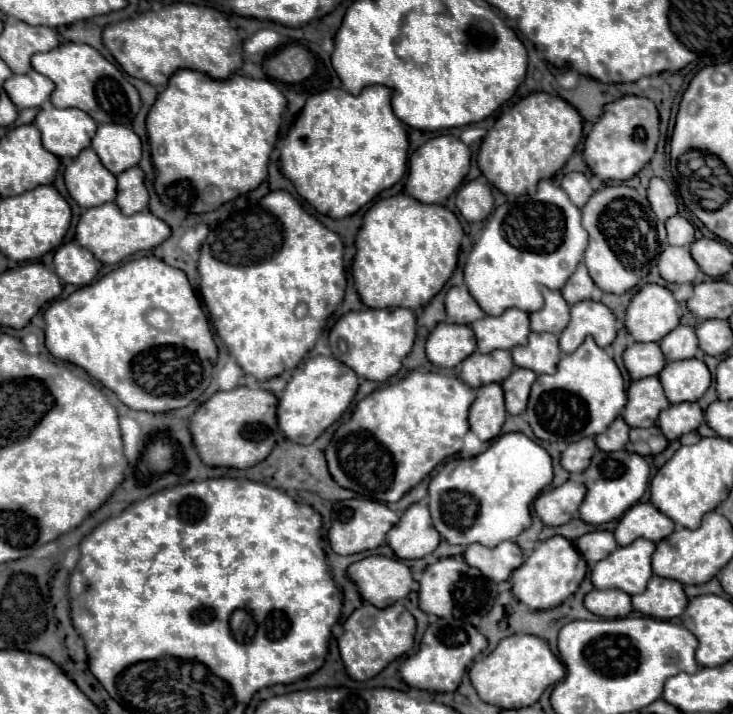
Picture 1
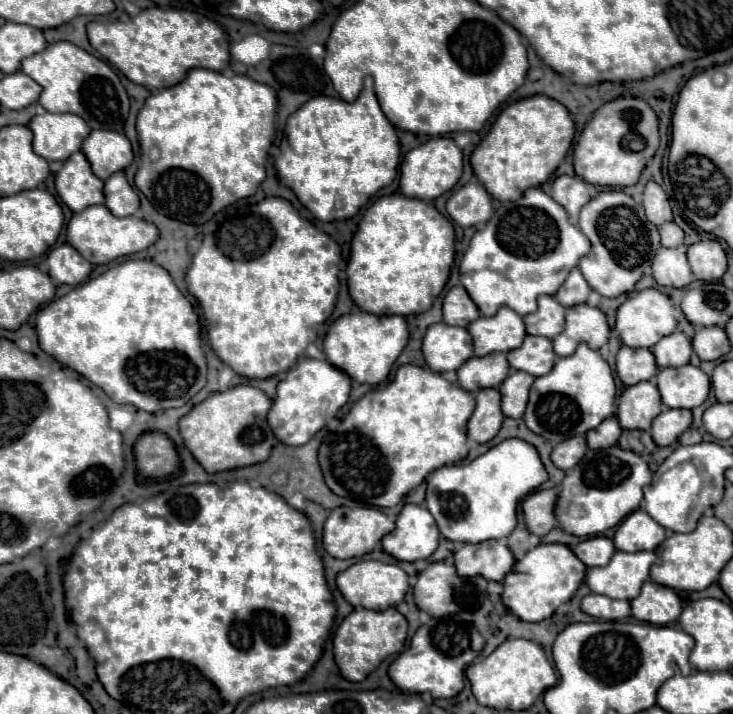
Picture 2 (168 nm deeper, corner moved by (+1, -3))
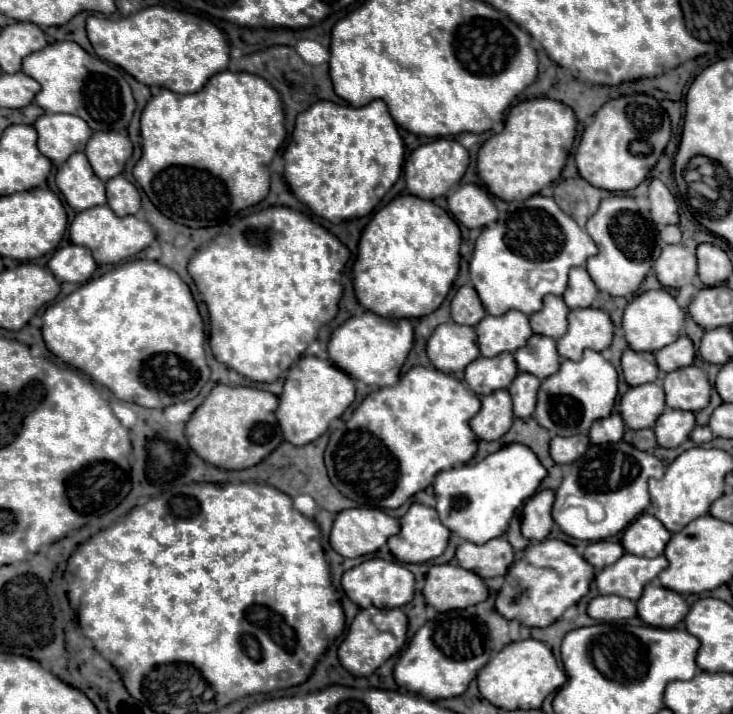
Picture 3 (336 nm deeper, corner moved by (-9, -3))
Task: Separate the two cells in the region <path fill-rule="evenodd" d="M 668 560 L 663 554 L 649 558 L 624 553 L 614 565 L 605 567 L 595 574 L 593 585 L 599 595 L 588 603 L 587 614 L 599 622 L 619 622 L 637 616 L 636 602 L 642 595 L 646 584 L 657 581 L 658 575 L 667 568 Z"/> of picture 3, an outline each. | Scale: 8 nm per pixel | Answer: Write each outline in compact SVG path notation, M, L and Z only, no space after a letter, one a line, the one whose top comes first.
M625 552L614 565L595 574L593 585L600 595L620 595L635 602L646 584L657 581L667 565L668 560L663 554L649 558Z
M597 595L587 606L587 614L599 622L619 622L637 616L636 602L620 595Z

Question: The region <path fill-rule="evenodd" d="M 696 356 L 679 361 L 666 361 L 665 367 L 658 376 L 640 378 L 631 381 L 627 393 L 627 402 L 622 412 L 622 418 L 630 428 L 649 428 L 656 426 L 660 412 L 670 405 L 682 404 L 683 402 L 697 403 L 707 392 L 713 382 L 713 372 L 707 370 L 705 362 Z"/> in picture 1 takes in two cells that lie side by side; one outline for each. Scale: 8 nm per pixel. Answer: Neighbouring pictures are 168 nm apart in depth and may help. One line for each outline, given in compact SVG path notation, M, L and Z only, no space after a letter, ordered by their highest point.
M696 356L679 361L666 361L658 374L662 390L670 405L683 402L697 403L713 382L713 372Z
M658 376L631 381L622 418L630 428L656 426L660 412L670 406Z

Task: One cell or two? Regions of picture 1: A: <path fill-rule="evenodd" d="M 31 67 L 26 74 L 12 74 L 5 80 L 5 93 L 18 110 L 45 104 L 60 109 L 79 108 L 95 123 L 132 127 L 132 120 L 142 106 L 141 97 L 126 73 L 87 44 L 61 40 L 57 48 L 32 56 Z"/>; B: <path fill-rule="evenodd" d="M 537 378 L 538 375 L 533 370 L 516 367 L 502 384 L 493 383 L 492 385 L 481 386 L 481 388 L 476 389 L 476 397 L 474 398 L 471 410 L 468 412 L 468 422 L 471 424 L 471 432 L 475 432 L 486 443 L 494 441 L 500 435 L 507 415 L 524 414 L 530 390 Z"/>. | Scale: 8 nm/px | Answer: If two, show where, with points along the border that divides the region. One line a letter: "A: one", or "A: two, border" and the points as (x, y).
A: two, border (32, 69), (34, 68), (42, 73), (54, 85), (50, 93), (49, 103)
B: two, border (500, 384), (503, 392), (504, 408), (508, 414)

